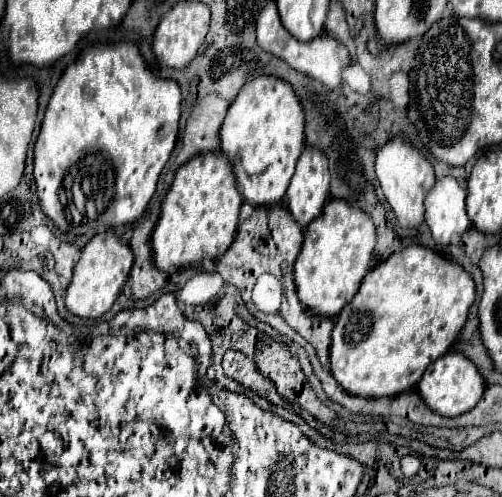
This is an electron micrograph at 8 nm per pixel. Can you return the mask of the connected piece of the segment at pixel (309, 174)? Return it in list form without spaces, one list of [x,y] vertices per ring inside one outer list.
[[[305,147],[287,189],[287,209],[301,227],[307,227],[311,219],[321,215],[321,209],[327,199],[329,199],[327,157],[319,147]]]

